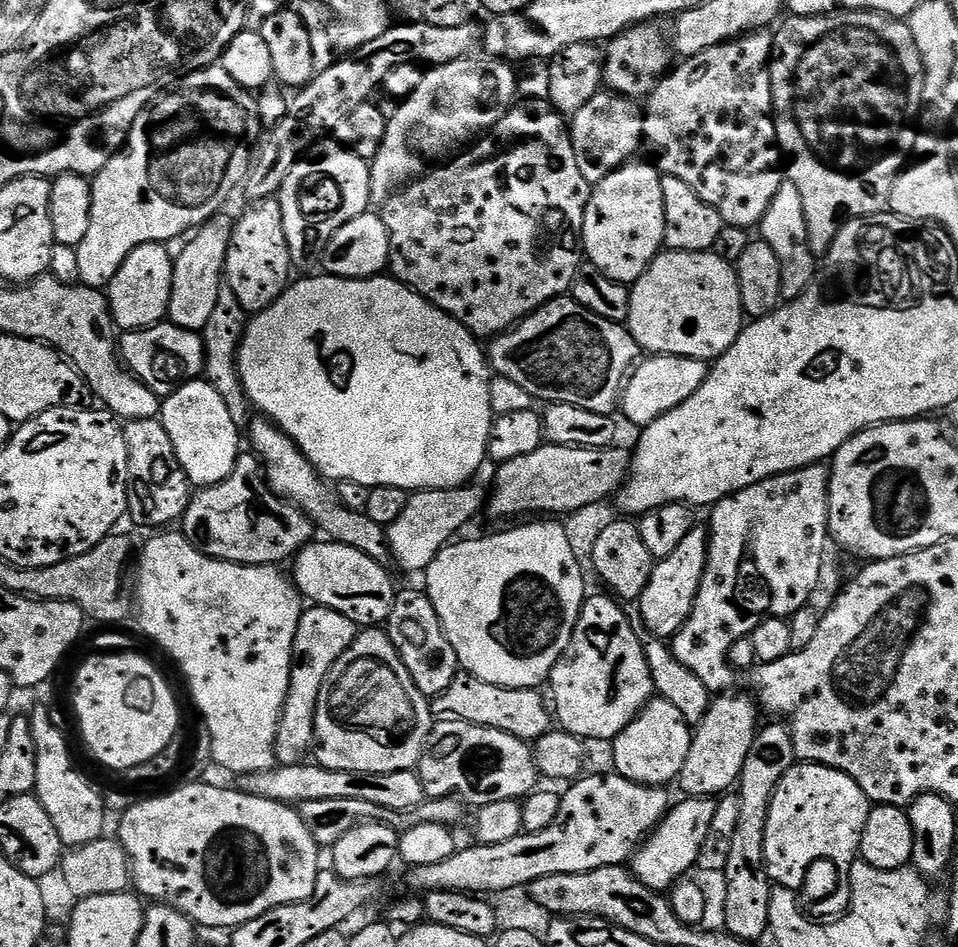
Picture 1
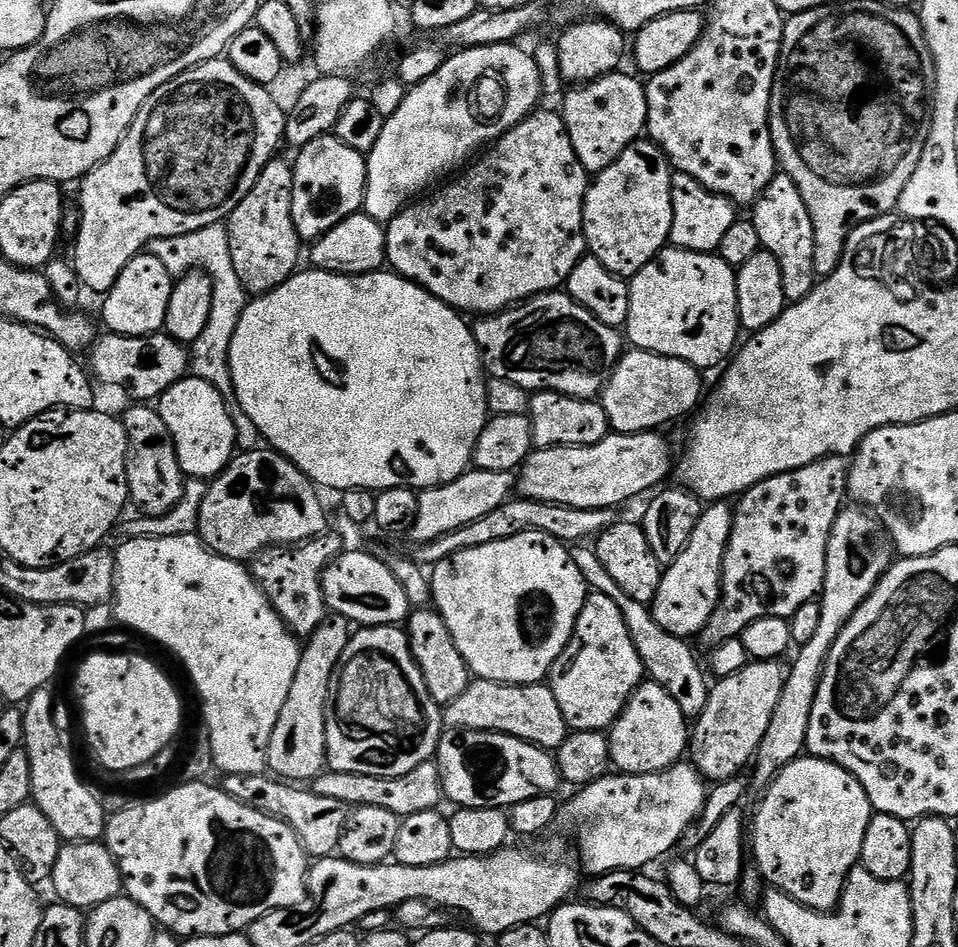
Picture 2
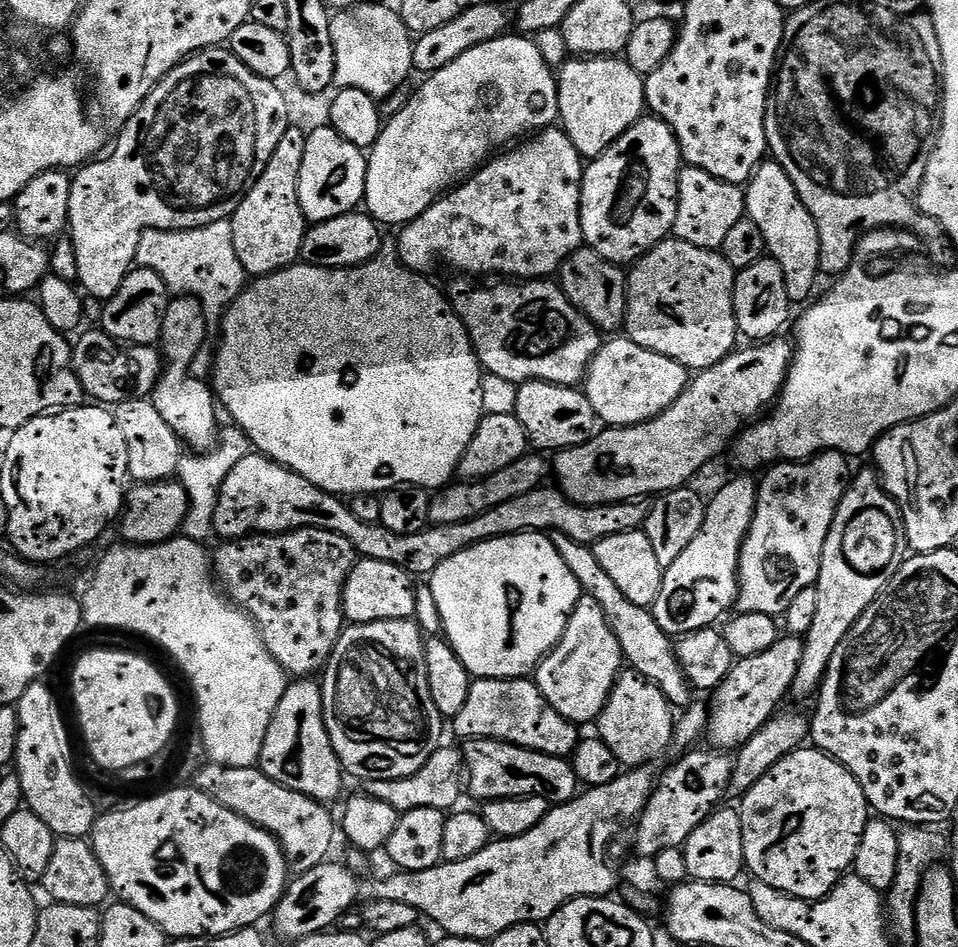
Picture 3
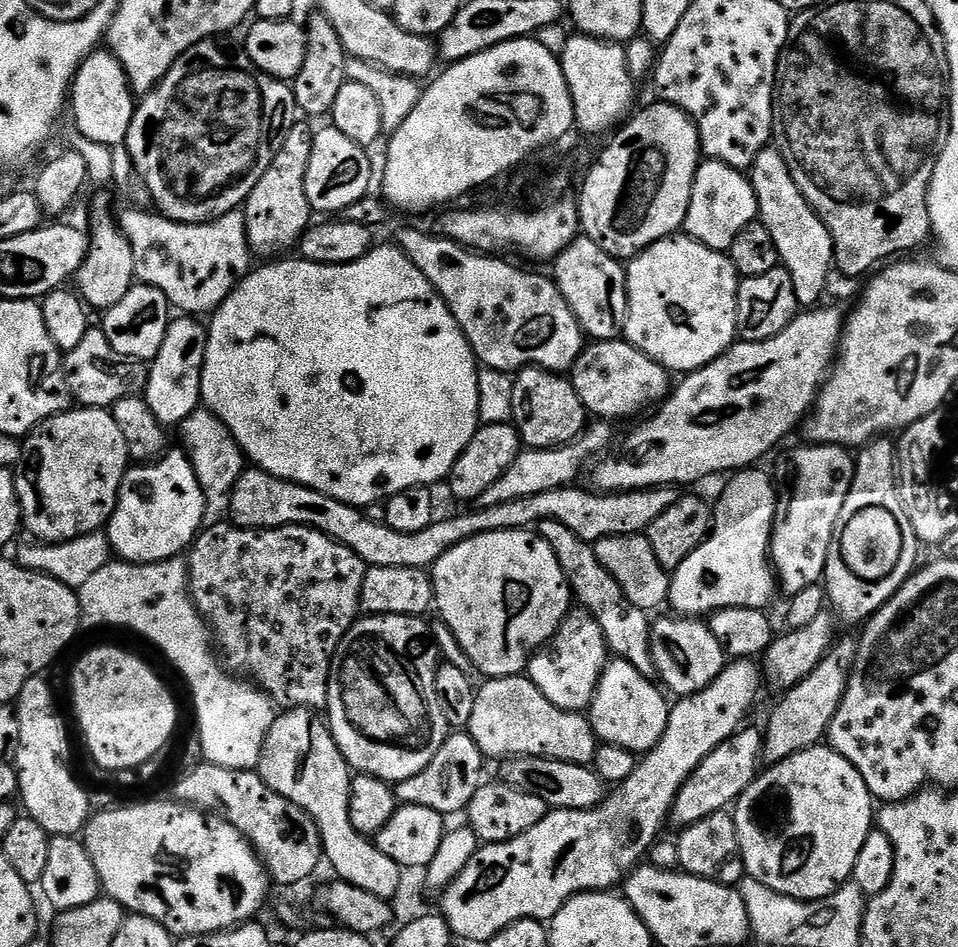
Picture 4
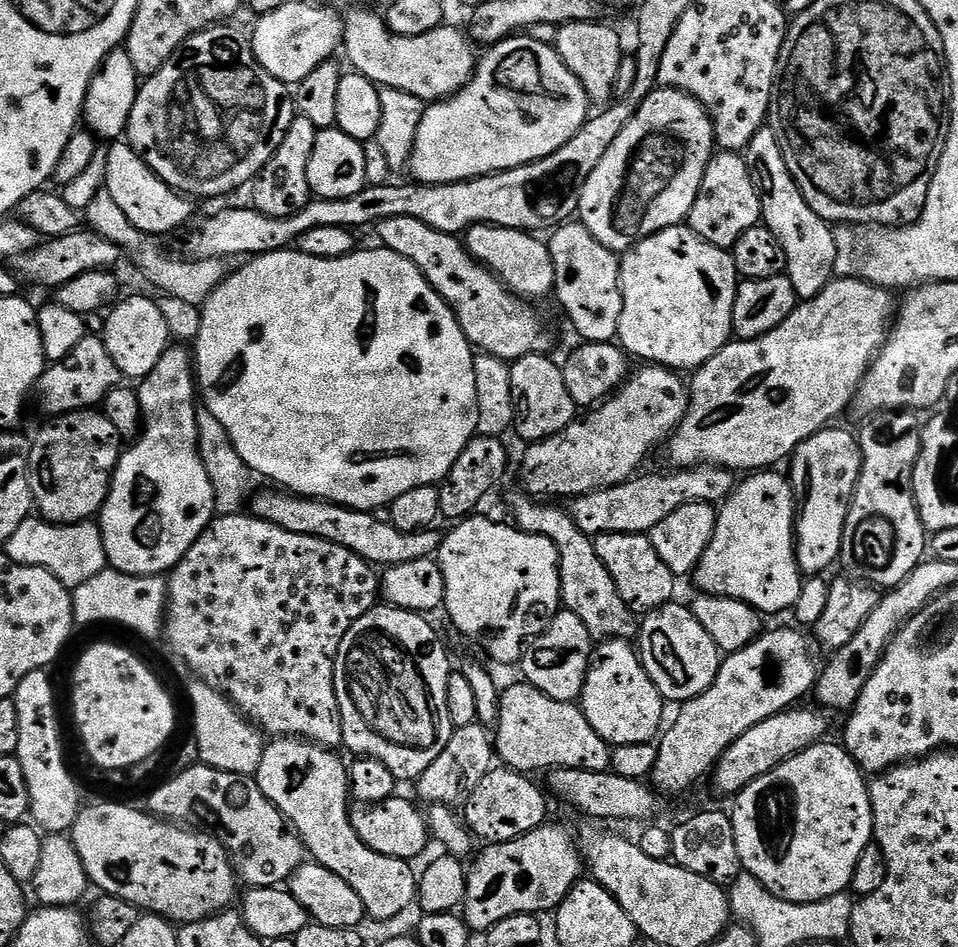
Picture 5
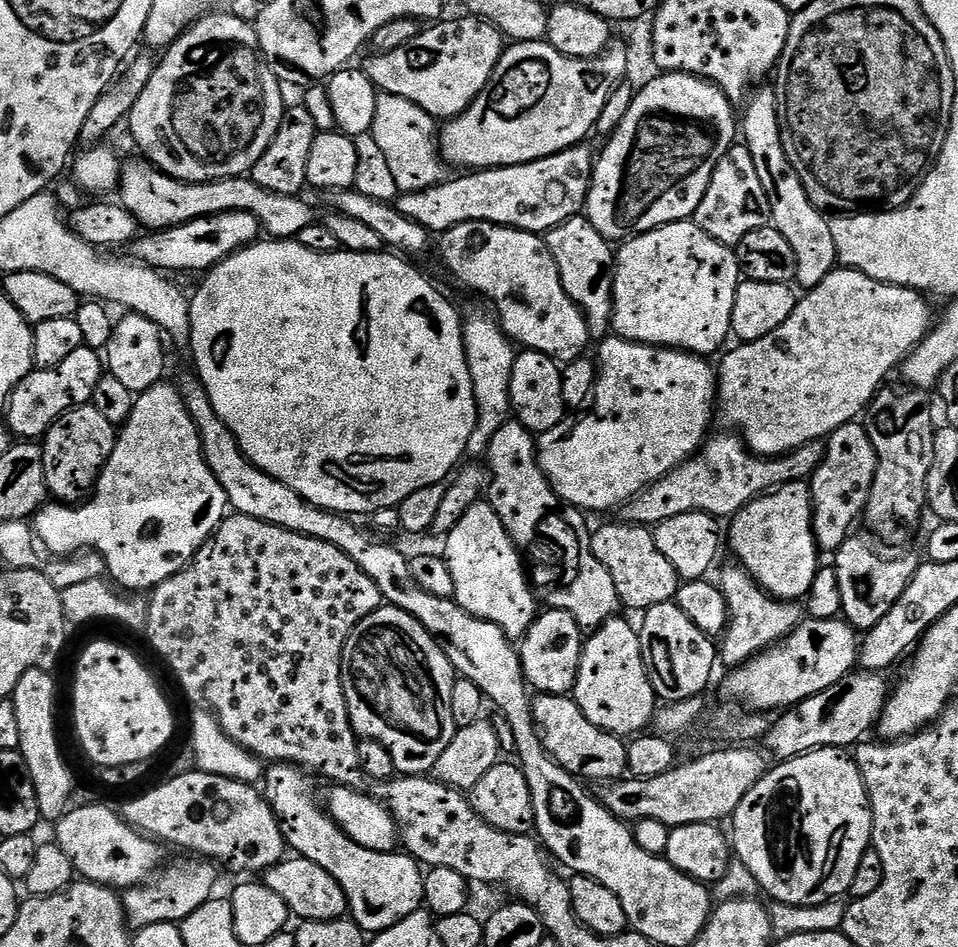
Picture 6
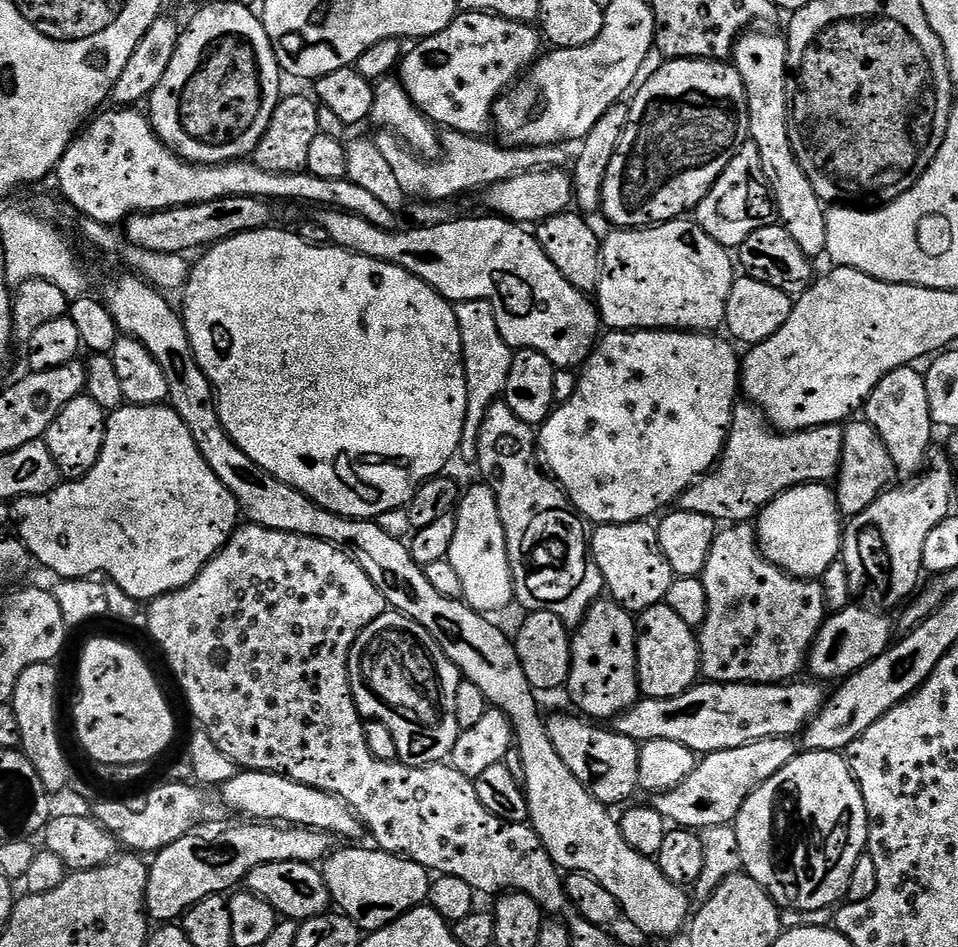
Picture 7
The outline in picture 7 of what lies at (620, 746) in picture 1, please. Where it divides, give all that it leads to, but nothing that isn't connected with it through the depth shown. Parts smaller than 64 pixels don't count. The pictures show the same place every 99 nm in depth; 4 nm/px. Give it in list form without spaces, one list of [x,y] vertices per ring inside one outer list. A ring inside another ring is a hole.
[[[611,598],[597,600],[584,615],[584,623],[575,629],[572,636],[572,669],[568,675],[566,692],[572,695],[573,702],[581,708],[579,711],[596,722],[615,720],[641,699],[640,678],[636,674],[636,620],[633,613],[615,600]]]

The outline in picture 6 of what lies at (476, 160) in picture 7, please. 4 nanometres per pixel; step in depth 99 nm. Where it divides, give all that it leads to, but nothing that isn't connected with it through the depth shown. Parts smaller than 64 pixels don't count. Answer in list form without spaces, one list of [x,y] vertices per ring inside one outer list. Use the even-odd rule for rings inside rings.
[[[380,92],[370,140],[384,155],[383,167],[395,179],[399,193],[428,189],[446,178],[446,164],[438,149],[438,121],[436,117],[426,114],[422,106],[414,106],[414,102],[398,94]]]

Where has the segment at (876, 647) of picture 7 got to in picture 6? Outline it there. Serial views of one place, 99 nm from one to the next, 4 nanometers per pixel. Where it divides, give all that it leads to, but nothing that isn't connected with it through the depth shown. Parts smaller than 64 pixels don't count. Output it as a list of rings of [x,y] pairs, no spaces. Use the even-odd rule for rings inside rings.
[[[804,618],[785,640],[779,640],[777,644],[760,652],[753,660],[741,664],[739,668],[731,669],[724,680],[724,692],[728,696],[733,696],[740,703],[737,705],[741,709],[772,714],[777,710],[793,708],[794,705],[801,704],[803,700],[814,694],[822,694],[822,690],[830,690],[830,686],[834,686],[849,675],[857,664],[858,633],[856,629],[848,625],[847,620],[843,618],[834,620]]]

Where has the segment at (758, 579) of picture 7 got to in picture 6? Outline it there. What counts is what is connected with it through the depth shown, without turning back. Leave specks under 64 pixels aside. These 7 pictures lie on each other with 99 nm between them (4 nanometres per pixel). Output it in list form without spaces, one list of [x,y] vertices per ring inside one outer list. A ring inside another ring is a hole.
[[[742,567],[722,569],[718,587],[728,607],[728,625],[724,628],[724,635],[718,644],[718,660],[723,667],[725,664],[725,669],[739,668],[746,661],[753,660],[756,655],[771,648],[779,640],[785,640],[801,622],[802,608],[799,603],[775,600]]]

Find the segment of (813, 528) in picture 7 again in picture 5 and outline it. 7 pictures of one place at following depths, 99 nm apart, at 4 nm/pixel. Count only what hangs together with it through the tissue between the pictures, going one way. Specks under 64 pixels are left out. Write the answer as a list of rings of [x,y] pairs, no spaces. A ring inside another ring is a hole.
[[[761,470],[745,475],[743,479],[737,483],[736,489],[730,493],[727,498],[719,505],[716,514],[716,529],[714,530],[714,538],[710,538],[710,546],[706,546],[706,554],[702,554],[702,558],[698,562],[694,573],[694,581],[700,587],[699,591],[705,596],[725,596],[726,598],[734,598],[746,602],[752,608],[761,614],[767,612],[784,612],[795,609],[798,602],[798,594],[802,583],[802,573],[799,568],[799,562],[796,560],[796,522],[798,519],[798,496],[792,493],[792,484],[784,476],[779,476],[776,470]]]

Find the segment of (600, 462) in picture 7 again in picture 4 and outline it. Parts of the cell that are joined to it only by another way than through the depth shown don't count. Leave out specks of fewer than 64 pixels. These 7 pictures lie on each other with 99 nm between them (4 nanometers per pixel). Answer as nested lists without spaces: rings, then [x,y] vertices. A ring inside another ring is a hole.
[[[592,422],[580,433],[577,440],[564,444],[561,448],[528,448],[521,451],[510,470],[506,470],[506,474],[502,474],[502,478],[498,478],[498,482],[494,482],[494,486],[490,486],[490,490],[480,496],[479,507],[498,506],[502,502],[514,502],[514,498],[530,498],[530,494],[569,487],[575,481],[572,479],[583,470],[587,460],[595,461],[613,447],[612,427],[608,422]]]

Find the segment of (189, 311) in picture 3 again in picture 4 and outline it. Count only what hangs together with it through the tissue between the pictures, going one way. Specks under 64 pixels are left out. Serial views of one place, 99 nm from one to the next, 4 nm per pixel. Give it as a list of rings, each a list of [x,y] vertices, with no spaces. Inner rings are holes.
[[[180,314],[180,317],[173,319],[166,330],[164,348],[158,350],[156,359],[148,368],[148,382],[146,385],[146,399],[150,410],[156,412],[156,417],[165,425],[179,425],[198,408],[198,389],[200,386],[200,372],[204,369],[204,339],[206,328],[202,323],[196,324],[197,317],[192,314]]]

